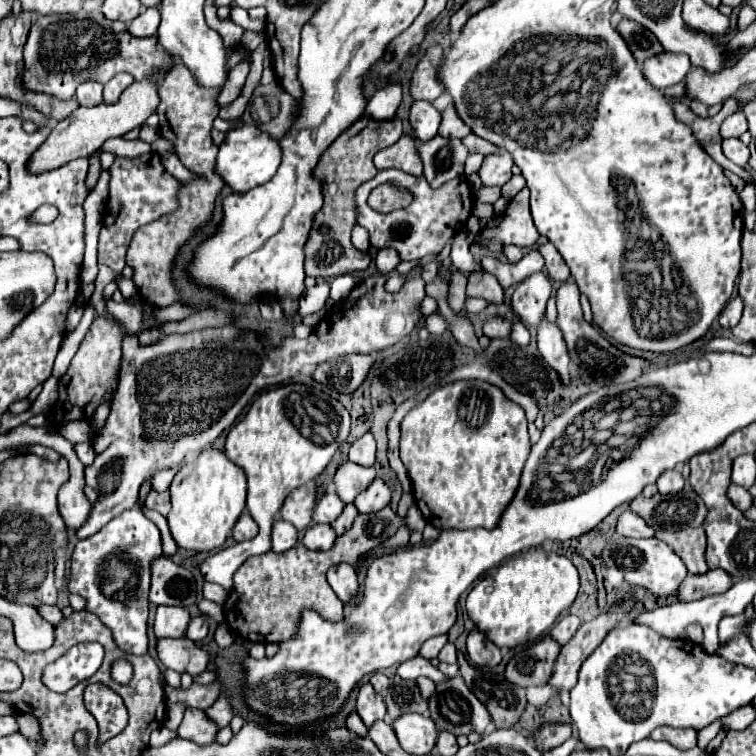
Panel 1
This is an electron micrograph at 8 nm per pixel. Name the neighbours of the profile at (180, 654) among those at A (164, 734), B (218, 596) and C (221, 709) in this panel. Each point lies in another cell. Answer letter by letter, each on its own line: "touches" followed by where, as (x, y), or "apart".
A: apart
B: apart
C: apart

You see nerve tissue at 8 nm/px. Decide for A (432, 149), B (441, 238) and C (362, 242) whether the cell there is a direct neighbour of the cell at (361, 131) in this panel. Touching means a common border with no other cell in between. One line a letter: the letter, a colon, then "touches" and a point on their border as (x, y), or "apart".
A: apart
B: touches (355, 196)
C: touches (353, 243)

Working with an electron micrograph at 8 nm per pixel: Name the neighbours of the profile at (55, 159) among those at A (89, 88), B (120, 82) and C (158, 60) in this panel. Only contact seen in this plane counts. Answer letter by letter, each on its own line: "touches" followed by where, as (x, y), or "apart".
A: touches (91, 105)
B: touches (118, 96)
C: touches (144, 77)

